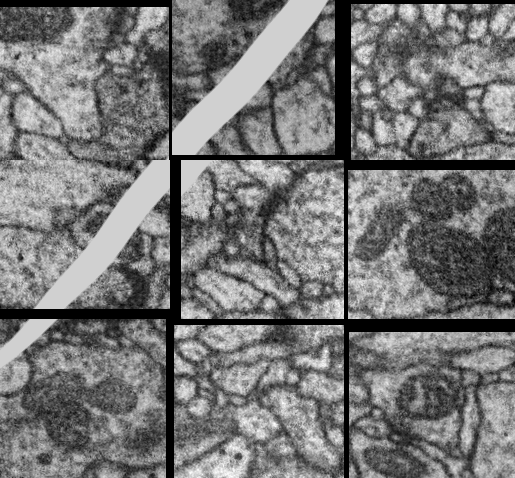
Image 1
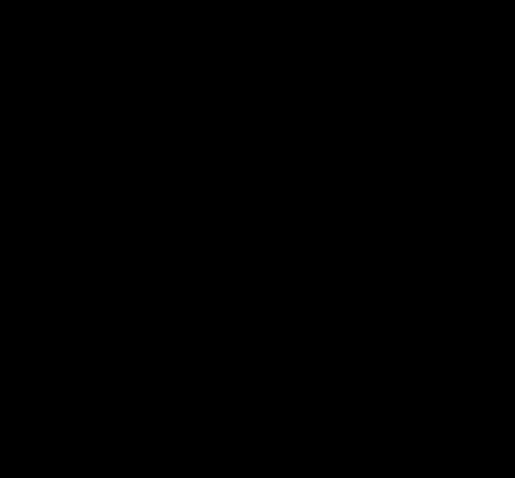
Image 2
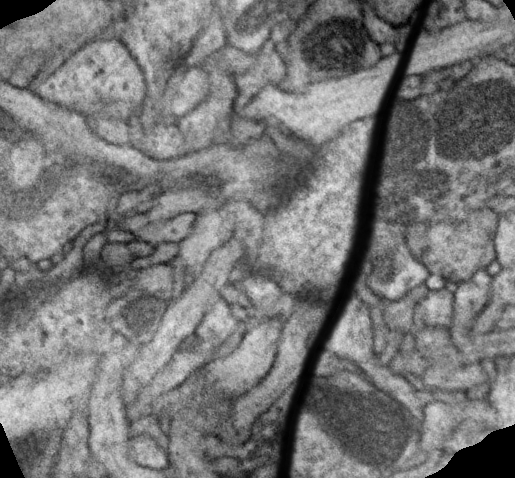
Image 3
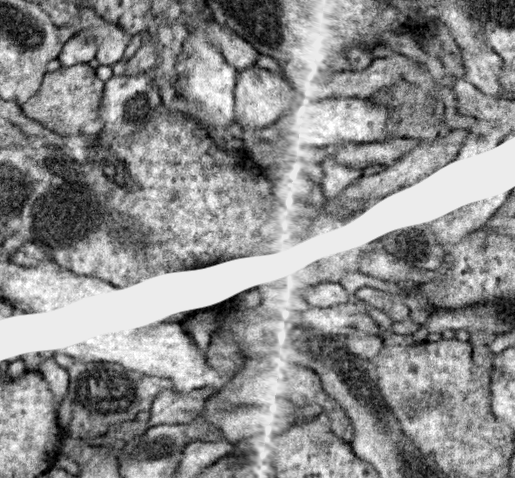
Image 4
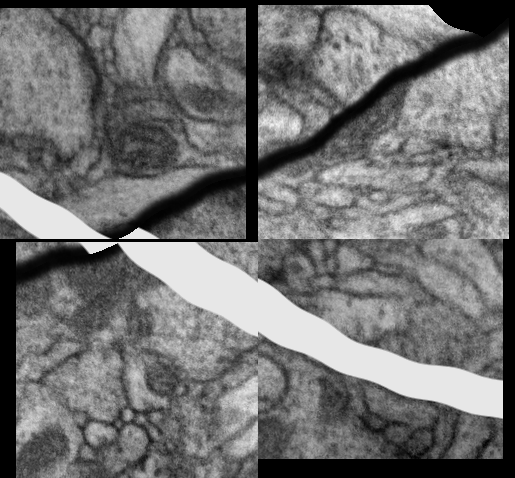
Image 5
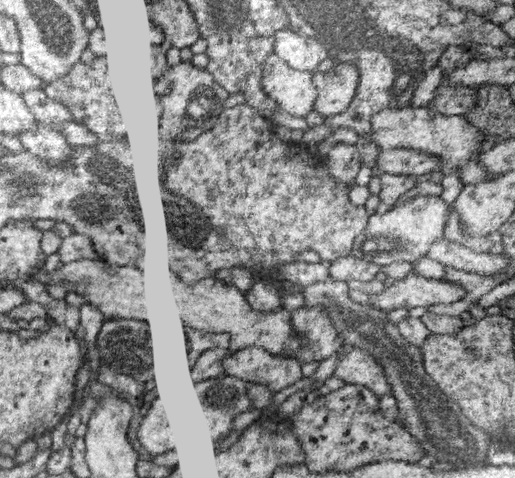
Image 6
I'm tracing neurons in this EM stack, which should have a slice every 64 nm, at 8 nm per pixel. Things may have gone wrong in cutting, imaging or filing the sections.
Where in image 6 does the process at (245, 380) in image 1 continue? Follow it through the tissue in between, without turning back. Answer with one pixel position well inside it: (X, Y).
(358, 368)

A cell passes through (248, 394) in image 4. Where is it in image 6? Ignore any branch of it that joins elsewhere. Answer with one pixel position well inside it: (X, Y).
(319, 328)

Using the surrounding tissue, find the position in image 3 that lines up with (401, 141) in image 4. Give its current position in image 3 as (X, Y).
(180, 380)

